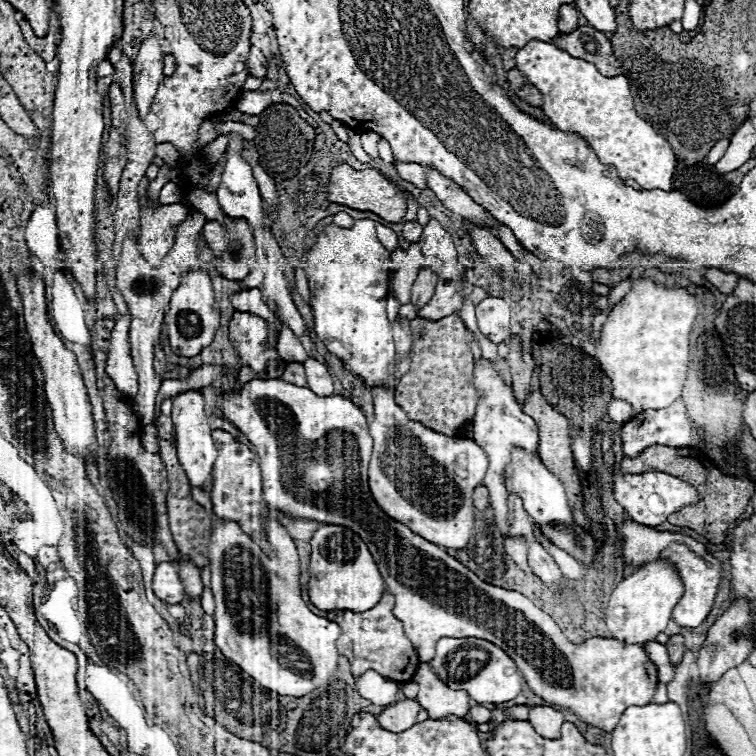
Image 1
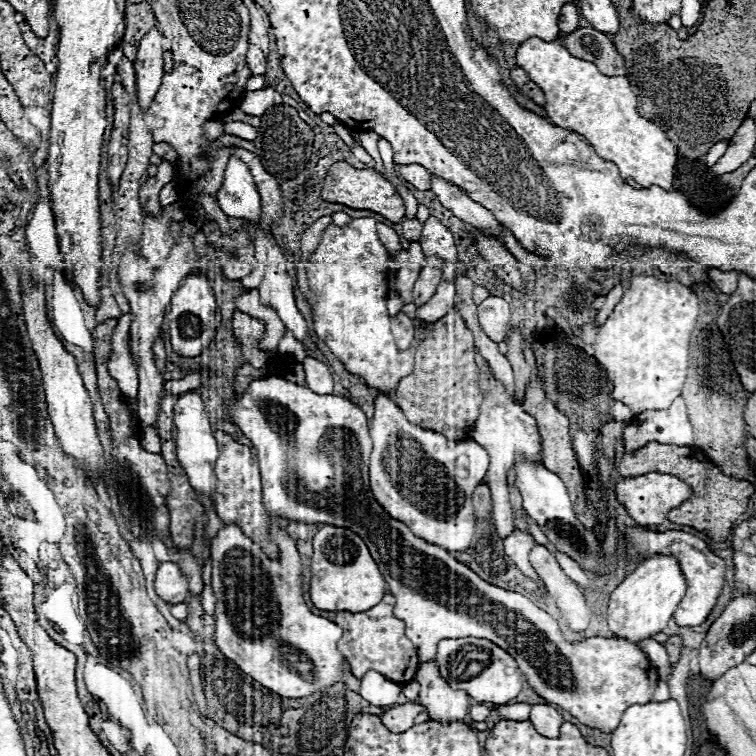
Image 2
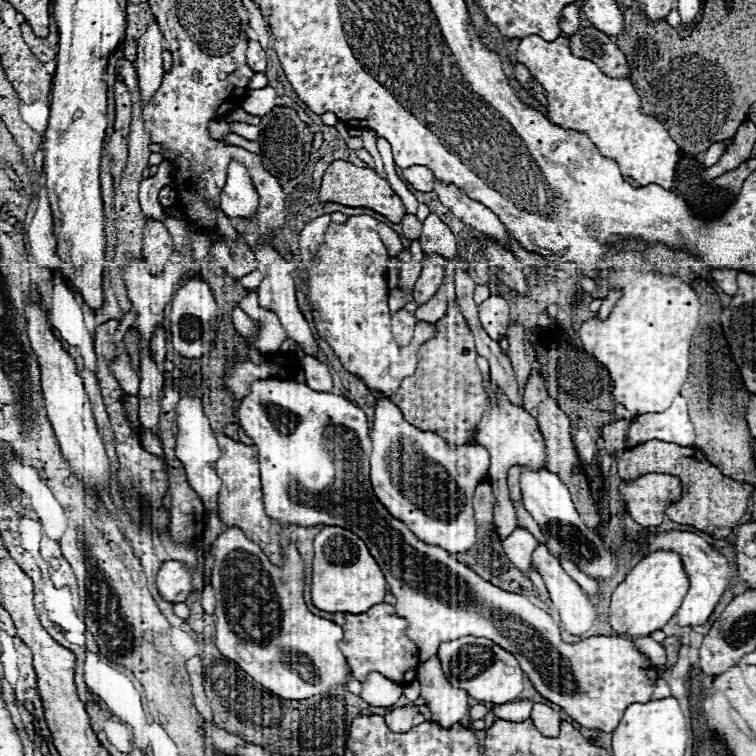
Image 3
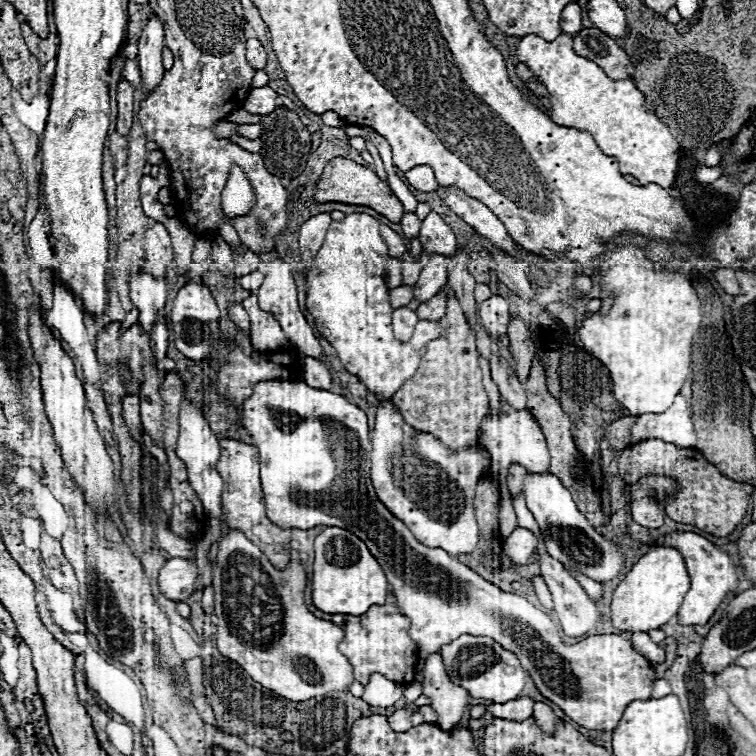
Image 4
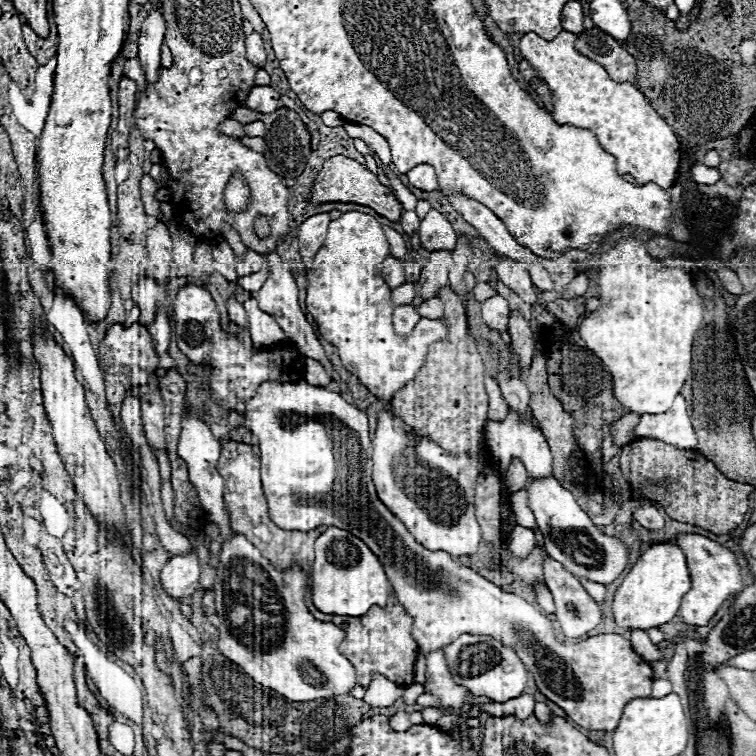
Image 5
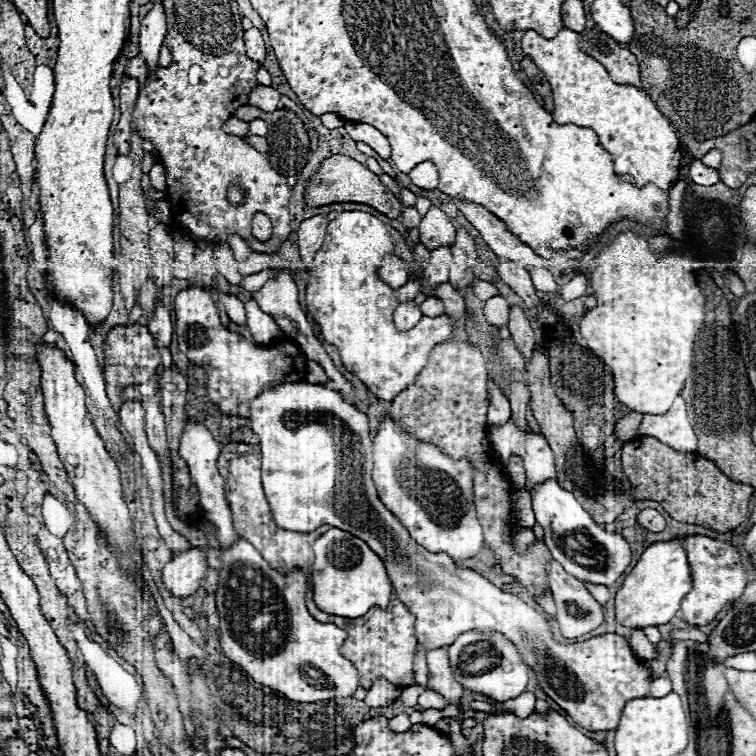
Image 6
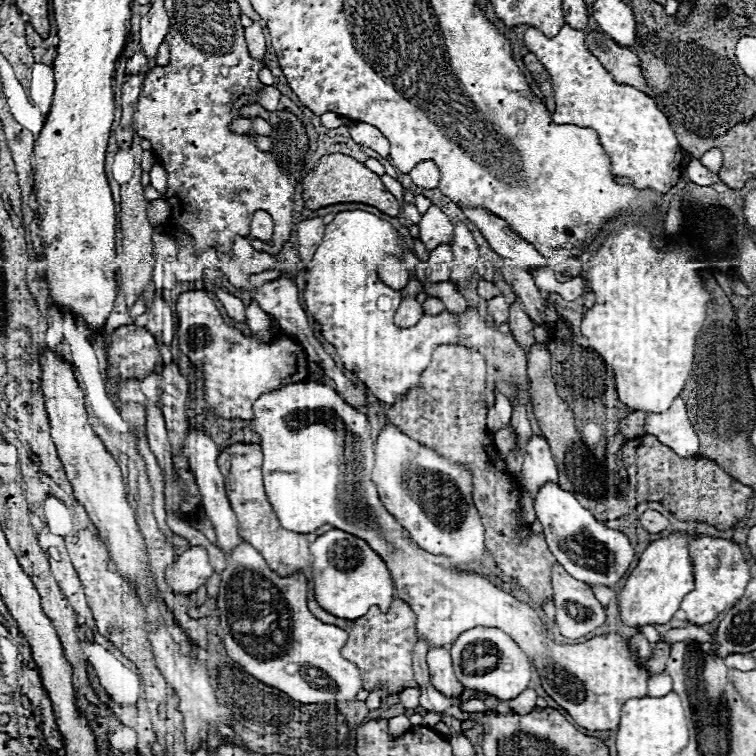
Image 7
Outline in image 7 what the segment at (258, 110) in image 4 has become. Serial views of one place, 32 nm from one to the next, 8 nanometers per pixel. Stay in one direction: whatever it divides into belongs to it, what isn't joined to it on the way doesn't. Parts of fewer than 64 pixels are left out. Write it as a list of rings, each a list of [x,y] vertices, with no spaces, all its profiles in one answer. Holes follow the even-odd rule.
[[[266,86],[262,92],[260,92],[260,96],[258,96],[258,100],[256,100],[256,104],[260,104],[260,106],[264,106],[266,110],[276,110],[278,108],[278,102],[280,102],[280,90],[276,88],[276,86]]]

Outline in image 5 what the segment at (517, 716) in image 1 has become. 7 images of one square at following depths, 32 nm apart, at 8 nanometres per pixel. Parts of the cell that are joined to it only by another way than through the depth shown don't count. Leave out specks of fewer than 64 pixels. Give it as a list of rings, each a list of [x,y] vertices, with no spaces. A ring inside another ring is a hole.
[[[522,694],[518,698],[512,698],[508,702],[490,702],[490,704],[472,704],[478,706],[482,712],[488,712],[492,716],[516,716],[520,720],[528,718],[534,714],[534,696],[532,694]]]

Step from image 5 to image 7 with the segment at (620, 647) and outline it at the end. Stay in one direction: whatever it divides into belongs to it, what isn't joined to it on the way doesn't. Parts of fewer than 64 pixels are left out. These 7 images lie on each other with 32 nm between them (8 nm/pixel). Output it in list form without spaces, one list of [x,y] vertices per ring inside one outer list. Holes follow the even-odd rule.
[[[298,382],[288,384],[280,390],[272,390],[268,394],[262,394],[254,406],[254,430],[260,434],[260,446],[264,452],[264,488],[266,496],[280,520],[280,524],[286,530],[306,534],[314,532],[316,528],[330,524],[338,530],[350,532],[370,544],[370,548],[382,556],[386,562],[396,594],[400,600],[410,604],[410,608],[416,612],[418,622],[416,630],[418,636],[428,640],[430,646],[450,646],[462,632],[474,628],[474,626],[490,626],[500,628],[506,634],[510,634],[516,644],[528,654],[530,662],[538,668],[540,680],[544,690],[562,706],[568,710],[568,714],[576,720],[578,726],[586,730],[616,730],[620,722],[620,710],[626,700],[630,698],[642,698],[646,690],[646,672],[640,670],[634,660],[628,654],[626,642],[618,634],[606,634],[596,636],[592,640],[586,640],[582,644],[556,644],[550,640],[548,630],[536,610],[532,610],[528,604],[520,602],[512,594],[502,592],[494,584],[490,584],[486,578],[470,572],[458,572],[452,570],[446,556],[434,556],[424,552],[414,540],[408,538],[408,532],[396,522],[396,518],[384,508],[380,502],[376,488],[370,480],[370,472],[374,466],[374,442],[370,438],[370,424],[366,414],[346,404],[336,390],[330,386],[324,386],[322,382]]]

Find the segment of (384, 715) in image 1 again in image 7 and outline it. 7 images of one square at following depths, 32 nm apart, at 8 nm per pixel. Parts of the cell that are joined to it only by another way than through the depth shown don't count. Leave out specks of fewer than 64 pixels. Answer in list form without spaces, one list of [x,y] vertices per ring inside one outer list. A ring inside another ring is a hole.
[[[394,716],[394,718],[390,718],[388,720],[388,732],[392,734],[392,736],[400,736],[400,734],[404,734],[404,732],[408,732],[408,728],[410,728],[412,724],[410,724],[410,720],[408,720],[408,716]]]

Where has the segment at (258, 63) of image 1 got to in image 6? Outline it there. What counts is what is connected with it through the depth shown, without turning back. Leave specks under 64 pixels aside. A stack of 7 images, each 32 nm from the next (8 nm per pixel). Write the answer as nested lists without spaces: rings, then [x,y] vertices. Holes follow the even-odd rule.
[[[250,28],[246,30],[244,34],[244,40],[246,40],[246,50],[248,50],[248,56],[256,62],[264,62],[264,56],[266,56],[266,48],[264,48],[264,36],[258,28]]]

